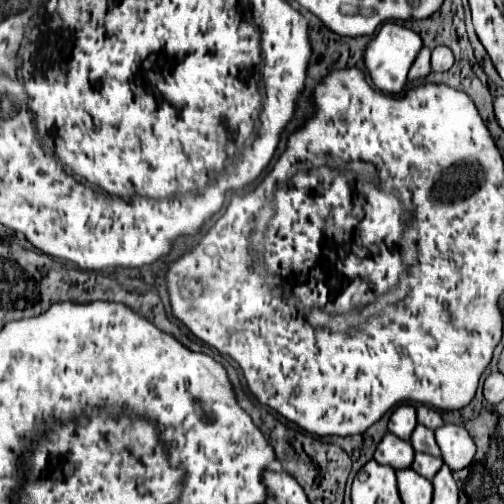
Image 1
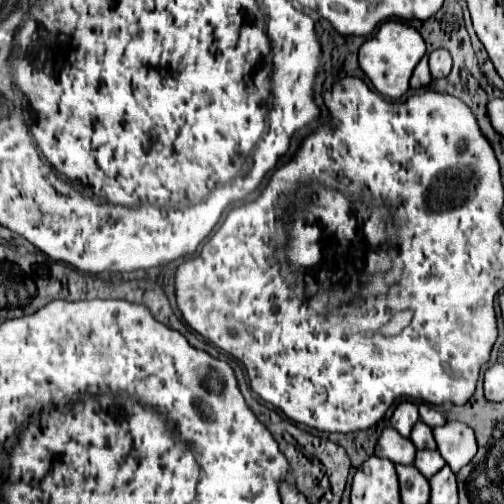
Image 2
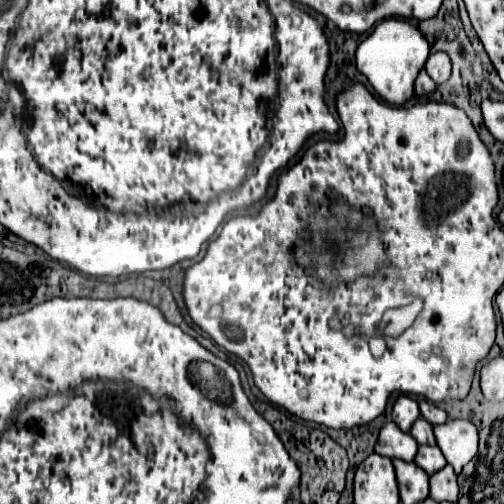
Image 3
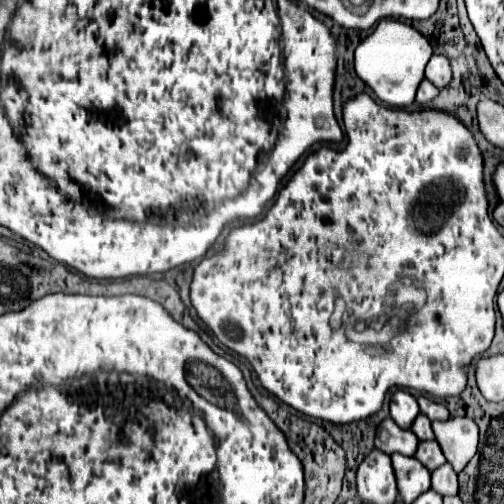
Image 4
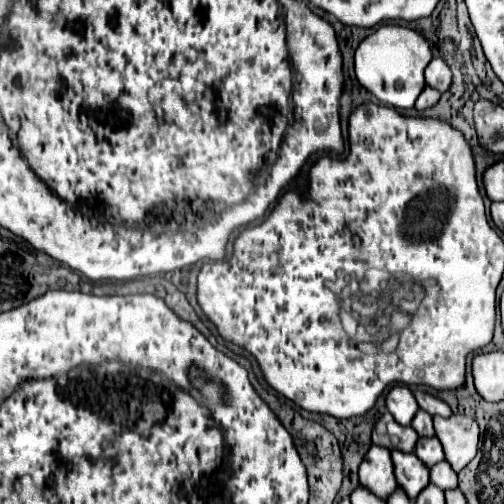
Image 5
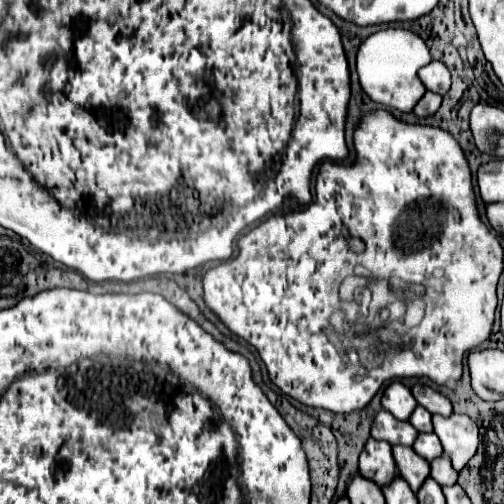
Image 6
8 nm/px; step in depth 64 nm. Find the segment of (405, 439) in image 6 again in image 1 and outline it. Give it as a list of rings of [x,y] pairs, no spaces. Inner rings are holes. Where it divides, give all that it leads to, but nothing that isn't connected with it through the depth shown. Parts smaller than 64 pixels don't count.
[[[386,432],[374,452],[374,460],[380,464],[388,464],[396,470],[408,468],[414,460],[414,448],[410,442],[404,442],[396,438],[392,432]]]

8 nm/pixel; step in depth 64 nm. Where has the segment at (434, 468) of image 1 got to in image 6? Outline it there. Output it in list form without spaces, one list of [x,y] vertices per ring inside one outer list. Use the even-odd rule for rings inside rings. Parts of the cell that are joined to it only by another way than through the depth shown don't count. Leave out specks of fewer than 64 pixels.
[[[420,432],[418,438],[416,438],[416,442],[414,442],[414,450],[422,458],[432,460],[432,458],[436,458],[436,456],[442,454],[442,444],[440,444],[440,440],[438,440],[438,436],[434,432],[430,432],[430,434]]]

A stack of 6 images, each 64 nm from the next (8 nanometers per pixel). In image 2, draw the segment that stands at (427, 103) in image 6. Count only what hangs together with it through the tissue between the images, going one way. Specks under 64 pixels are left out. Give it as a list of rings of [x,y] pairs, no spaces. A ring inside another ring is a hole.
[[[424,56],[424,60],[420,60],[420,64],[414,68],[410,86],[412,86],[412,90],[422,90],[430,82],[432,82],[432,76],[430,76],[430,70],[428,70],[428,56]]]

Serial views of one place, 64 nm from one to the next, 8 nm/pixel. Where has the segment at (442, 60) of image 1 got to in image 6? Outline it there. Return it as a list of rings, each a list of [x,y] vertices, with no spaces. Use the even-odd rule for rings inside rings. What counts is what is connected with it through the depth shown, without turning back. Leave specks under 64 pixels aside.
[[[436,60],[430,62],[428,66],[424,66],[418,72],[418,76],[420,76],[422,84],[426,86],[426,90],[430,90],[430,92],[444,96],[450,90],[450,72],[442,62],[436,62]]]

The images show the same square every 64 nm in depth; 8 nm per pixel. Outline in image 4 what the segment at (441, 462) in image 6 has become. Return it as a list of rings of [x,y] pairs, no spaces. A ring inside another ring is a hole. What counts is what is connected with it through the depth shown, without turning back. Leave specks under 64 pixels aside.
[[[442,464],[440,468],[432,470],[432,488],[440,492],[442,496],[446,494],[456,494],[458,492],[458,480],[456,472],[452,470],[450,464]]]

